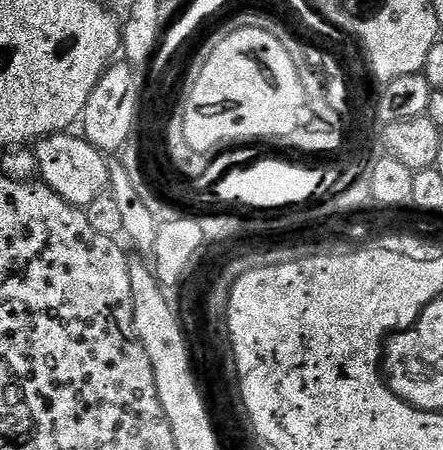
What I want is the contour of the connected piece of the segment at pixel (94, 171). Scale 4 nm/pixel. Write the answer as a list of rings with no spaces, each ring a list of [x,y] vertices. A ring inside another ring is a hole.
[[[72,132],[55,133],[36,142],[37,172],[40,180],[51,187],[67,203],[88,207],[100,193],[109,189],[106,154],[86,141],[84,136],[72,137]]]

